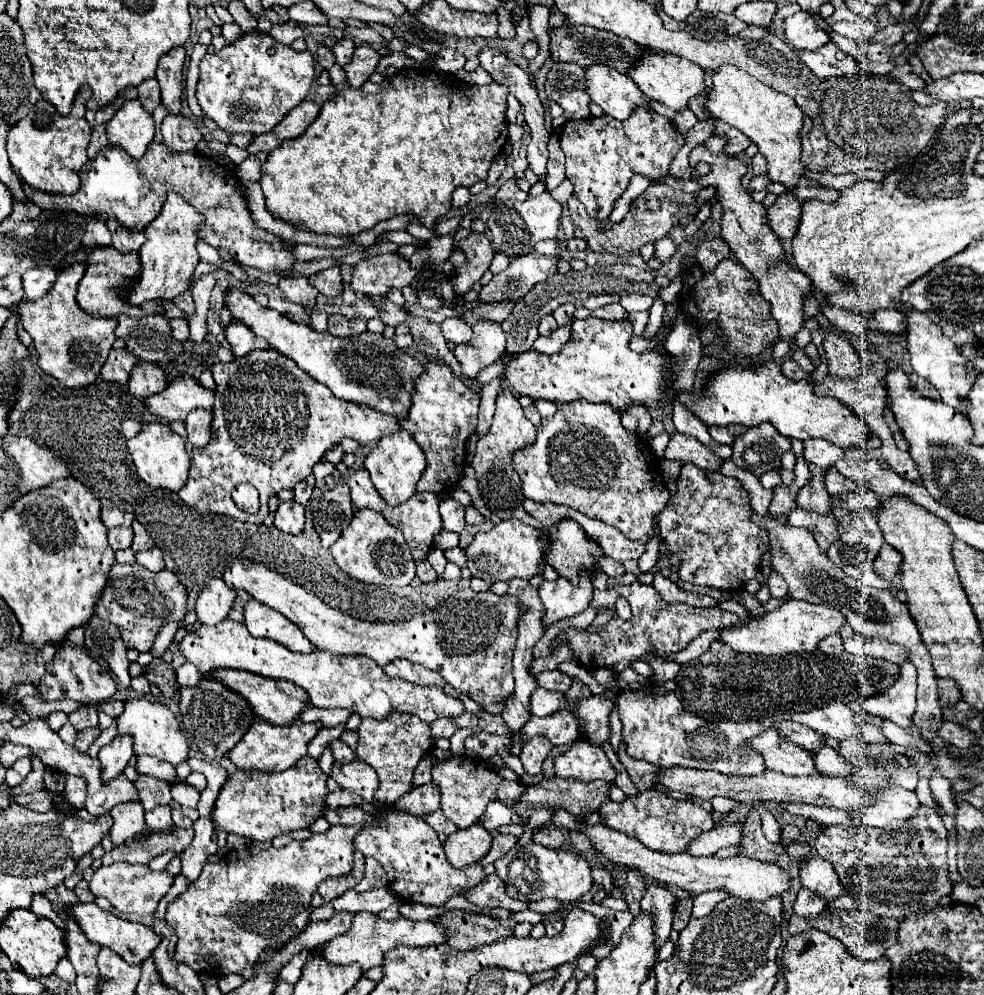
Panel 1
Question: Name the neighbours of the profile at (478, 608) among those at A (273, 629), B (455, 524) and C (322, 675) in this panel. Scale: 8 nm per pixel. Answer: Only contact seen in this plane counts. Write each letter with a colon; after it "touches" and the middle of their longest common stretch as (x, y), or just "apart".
A: touches (287, 619)
B: apart
C: touches (352, 655)

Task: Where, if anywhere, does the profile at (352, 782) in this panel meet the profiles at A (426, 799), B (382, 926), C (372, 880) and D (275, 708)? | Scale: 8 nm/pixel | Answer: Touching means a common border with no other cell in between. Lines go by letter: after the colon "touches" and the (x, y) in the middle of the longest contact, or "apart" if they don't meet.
A: apart
B: apart
C: apart
D: apart

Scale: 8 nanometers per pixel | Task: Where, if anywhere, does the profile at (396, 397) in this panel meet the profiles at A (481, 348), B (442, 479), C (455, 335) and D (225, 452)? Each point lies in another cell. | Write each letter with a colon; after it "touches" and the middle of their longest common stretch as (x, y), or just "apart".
A: apart
B: touches (414, 392)
C: apart
D: touches (329, 387)

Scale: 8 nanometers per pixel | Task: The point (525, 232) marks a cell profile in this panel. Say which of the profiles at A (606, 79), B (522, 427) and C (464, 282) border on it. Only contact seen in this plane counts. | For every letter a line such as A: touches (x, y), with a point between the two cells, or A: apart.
A: apart
B: apart
C: touches (490, 243)

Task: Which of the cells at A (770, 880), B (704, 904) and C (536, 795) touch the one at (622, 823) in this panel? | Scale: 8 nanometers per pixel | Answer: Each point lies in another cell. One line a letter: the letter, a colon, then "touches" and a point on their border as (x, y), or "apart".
A: touches (640, 841)
B: apart
C: touches (603, 803)

